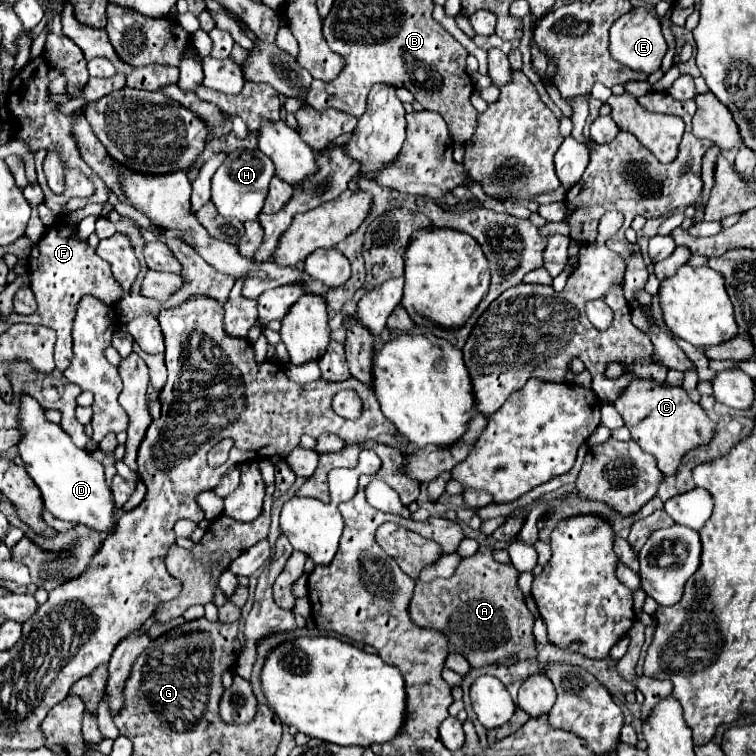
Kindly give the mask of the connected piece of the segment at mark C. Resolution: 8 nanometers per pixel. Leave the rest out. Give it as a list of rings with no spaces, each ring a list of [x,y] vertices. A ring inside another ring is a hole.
[[[632,381],[632,385],[628,385],[628,389],[624,389],[612,405],[622,415],[632,439],[644,453],[654,455],[658,469],[666,475],[676,473],[680,457],[686,451],[708,443],[716,427],[714,419],[698,403],[694,403],[682,387],[672,387],[668,383],[656,385],[656,381]]]

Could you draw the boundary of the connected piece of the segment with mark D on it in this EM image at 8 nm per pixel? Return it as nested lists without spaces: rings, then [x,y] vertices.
[[[20,395],[18,429],[22,431],[22,439],[16,447],[28,475],[34,479],[42,493],[44,507],[58,519],[88,525],[96,531],[110,531],[116,523],[116,505],[104,481],[102,465],[88,451],[78,449],[68,433],[64,433],[58,423],[50,423],[44,413],[46,411],[32,395]]]

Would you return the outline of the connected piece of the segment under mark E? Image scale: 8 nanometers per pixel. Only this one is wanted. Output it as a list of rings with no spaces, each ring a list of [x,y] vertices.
[[[644,7],[630,9],[626,15],[618,17],[610,27],[610,55],[616,61],[620,61],[622,65],[630,67],[632,71],[640,71],[640,73],[648,73],[648,75],[658,71],[666,51],[668,51],[668,43],[662,35],[662,25]]]

